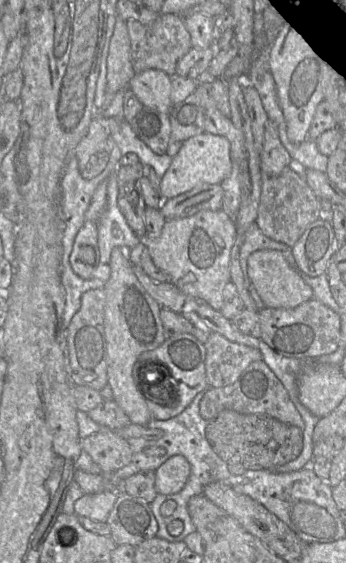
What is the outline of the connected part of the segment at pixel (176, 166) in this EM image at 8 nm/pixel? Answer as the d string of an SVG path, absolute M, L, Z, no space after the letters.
M203 132L186 140L160 179L164 200L181 195L200 184L220 184L231 173L230 143L220 135Z

